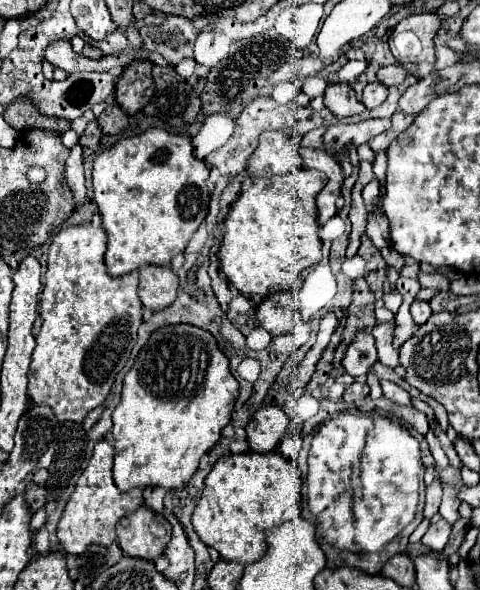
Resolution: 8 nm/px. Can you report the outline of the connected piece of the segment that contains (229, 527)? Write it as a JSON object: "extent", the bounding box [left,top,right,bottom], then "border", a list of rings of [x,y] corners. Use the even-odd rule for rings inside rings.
{"extent":[192,452,302,566],"border":[[[280,452],[224,454],[206,476],[202,498],[192,516],[194,530],[206,546],[218,550],[220,558],[246,566],[264,556],[264,530],[300,516],[300,498],[302,474],[296,462]]]}

